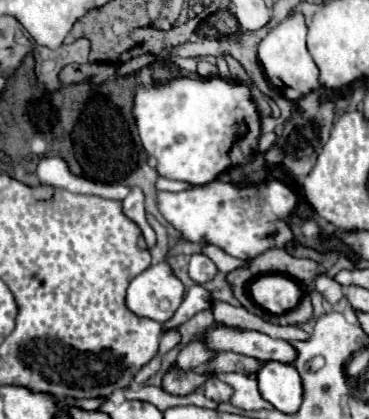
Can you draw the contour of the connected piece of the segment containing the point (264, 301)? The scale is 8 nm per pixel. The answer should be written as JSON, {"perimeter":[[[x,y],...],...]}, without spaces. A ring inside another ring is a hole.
{"perimeter":[[[262,275],[252,281],[250,295],[266,311],[280,315],[298,305],[302,287],[286,275]]]}

